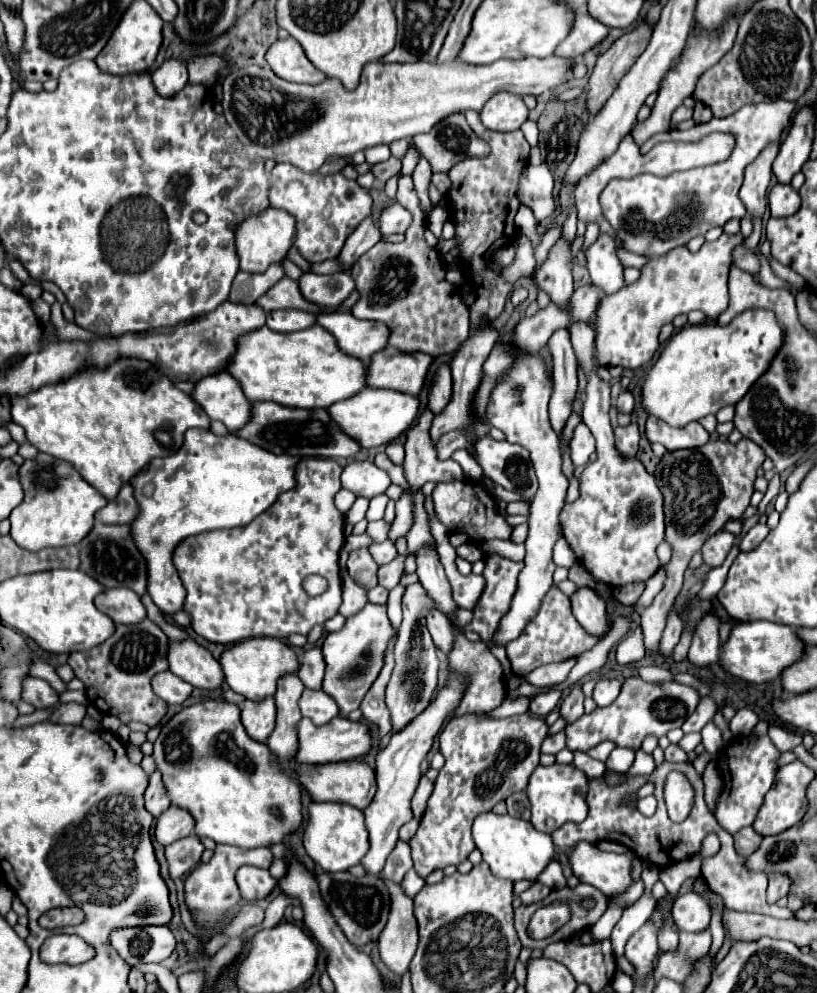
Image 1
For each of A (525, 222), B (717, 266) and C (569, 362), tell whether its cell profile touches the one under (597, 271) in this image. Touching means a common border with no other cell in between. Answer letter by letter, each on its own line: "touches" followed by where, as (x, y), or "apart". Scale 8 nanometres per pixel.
A: apart
B: touches (614, 292)
C: apart

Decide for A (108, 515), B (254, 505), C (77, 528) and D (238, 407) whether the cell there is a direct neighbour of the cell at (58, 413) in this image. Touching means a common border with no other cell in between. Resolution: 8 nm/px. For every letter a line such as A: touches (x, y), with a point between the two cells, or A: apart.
A: touches (118, 491)
B: touches (170, 454)
C: touches (78, 473)
D: touches (201, 406)

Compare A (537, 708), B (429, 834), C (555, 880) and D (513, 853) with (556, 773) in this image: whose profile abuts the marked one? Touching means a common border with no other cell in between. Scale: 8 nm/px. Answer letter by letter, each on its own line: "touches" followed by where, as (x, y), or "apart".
A: apart
B: touches (530, 776)
C: apart
D: touches (538, 830)

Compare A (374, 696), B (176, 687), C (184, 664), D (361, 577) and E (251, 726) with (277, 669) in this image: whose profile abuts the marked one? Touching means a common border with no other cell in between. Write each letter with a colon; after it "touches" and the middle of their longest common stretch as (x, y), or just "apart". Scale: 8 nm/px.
A: apart
B: apart
C: touches (222, 671)
D: apart
E: touches (259, 701)

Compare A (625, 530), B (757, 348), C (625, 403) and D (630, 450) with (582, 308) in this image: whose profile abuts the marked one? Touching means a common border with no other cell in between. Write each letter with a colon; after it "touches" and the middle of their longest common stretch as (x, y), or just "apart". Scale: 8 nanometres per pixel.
A: touches (581, 319)
B: apart
C: apart
D: apart

